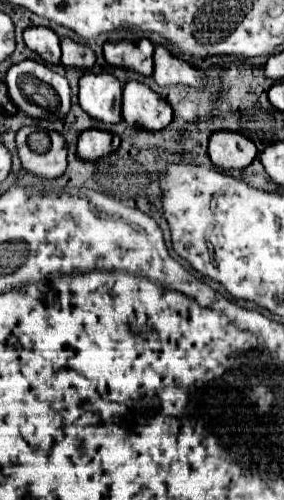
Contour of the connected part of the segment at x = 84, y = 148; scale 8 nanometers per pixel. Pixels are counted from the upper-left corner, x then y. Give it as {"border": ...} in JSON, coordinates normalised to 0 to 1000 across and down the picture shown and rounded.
{"border":[[[303,260],[303,264],[282,268],[268,308],[275,308],[282,320],[338,324],[345,316],[394,308],[394,300],[401,300],[394,296],[394,284],[401,284],[401,272],[380,268],[380,264],[359,264],[359,260]]]}

